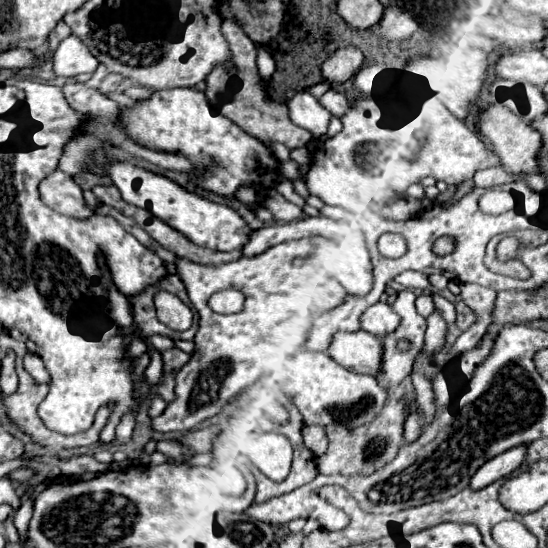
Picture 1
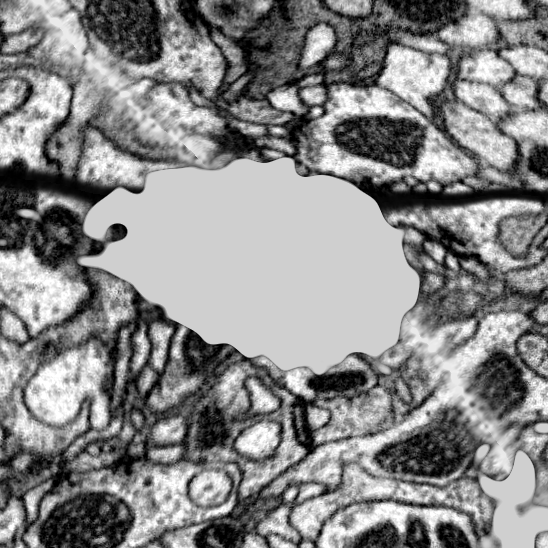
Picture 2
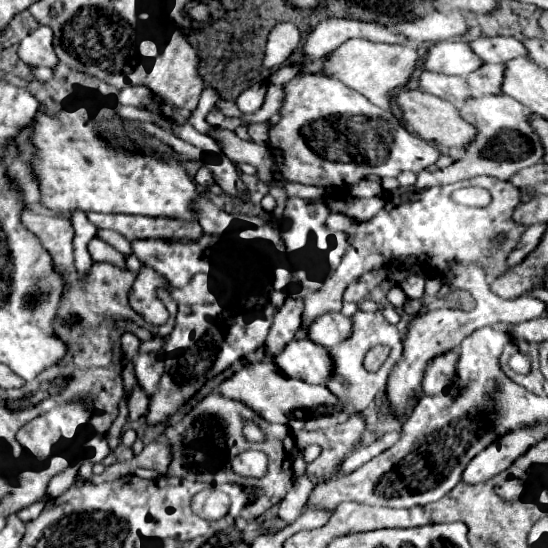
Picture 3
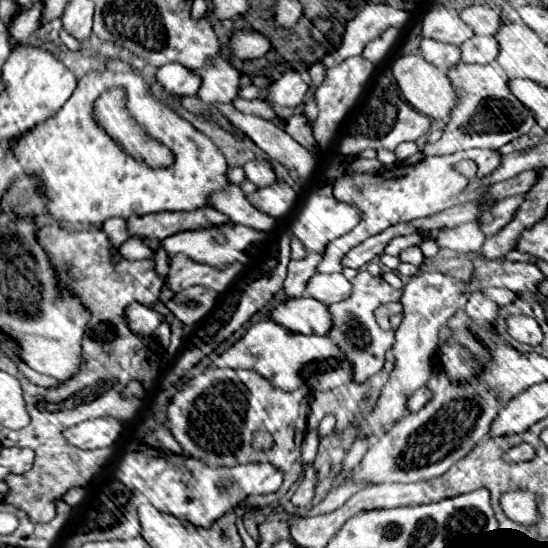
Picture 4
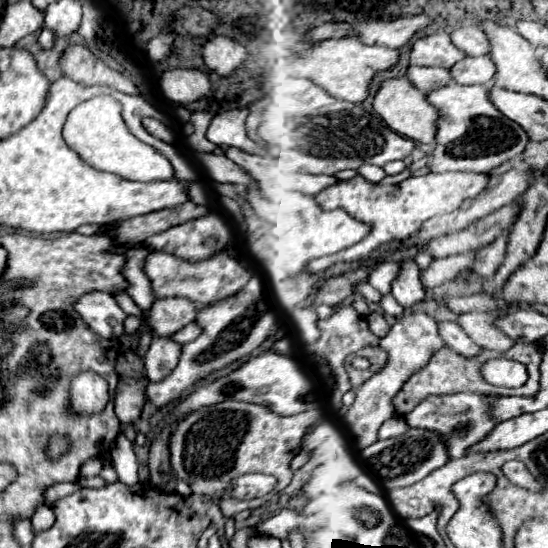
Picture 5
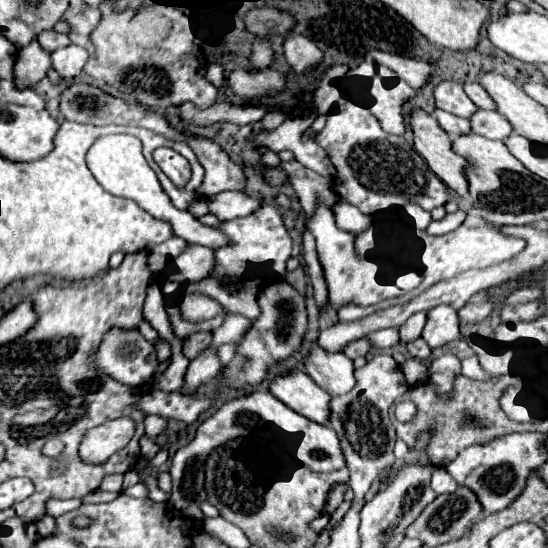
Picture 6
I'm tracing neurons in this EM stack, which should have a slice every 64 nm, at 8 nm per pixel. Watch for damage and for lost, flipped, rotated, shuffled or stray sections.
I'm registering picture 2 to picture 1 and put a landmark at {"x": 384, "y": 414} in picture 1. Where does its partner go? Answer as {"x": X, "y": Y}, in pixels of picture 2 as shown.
{"x": 381, "y": 393}

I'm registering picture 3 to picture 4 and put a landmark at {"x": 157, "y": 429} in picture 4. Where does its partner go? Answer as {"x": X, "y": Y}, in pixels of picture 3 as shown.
{"x": 148, "y": 456}

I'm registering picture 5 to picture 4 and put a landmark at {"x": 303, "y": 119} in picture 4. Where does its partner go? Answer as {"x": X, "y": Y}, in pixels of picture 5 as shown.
{"x": 247, "y": 147}

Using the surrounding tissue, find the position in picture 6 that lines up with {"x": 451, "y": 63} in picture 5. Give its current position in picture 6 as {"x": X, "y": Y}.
{"x": 474, "y": 117}

